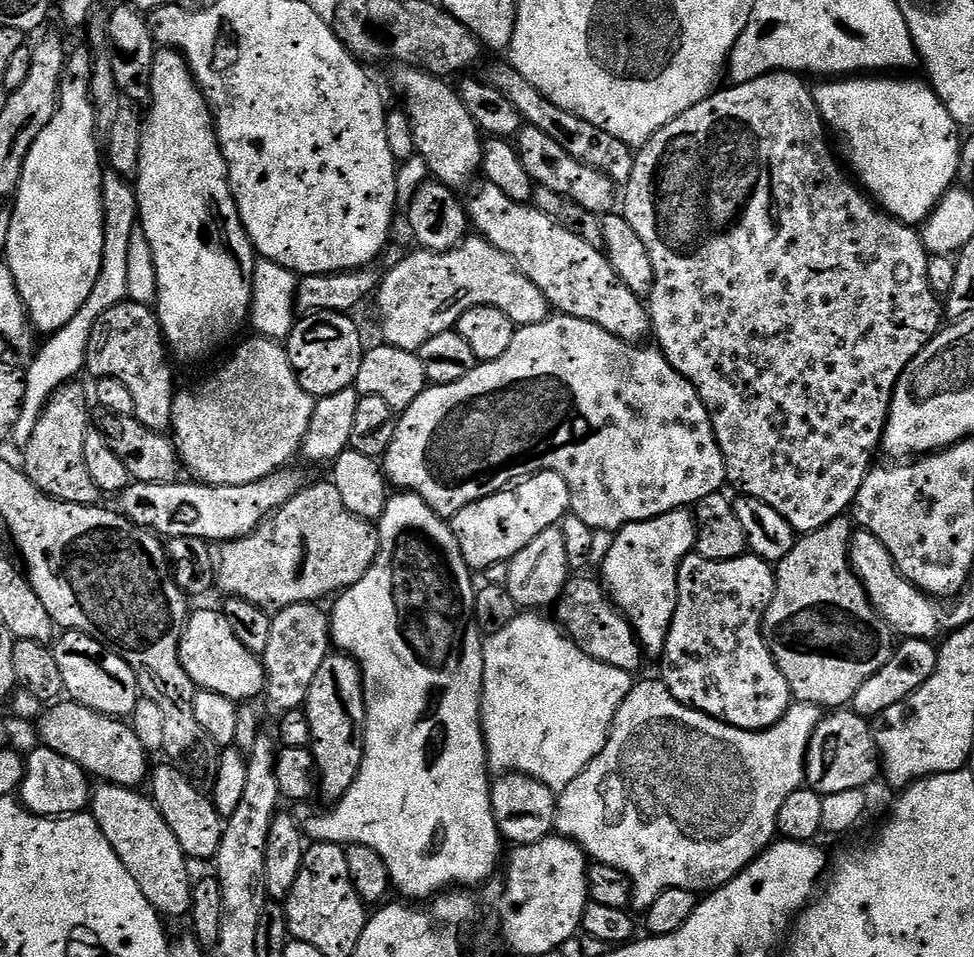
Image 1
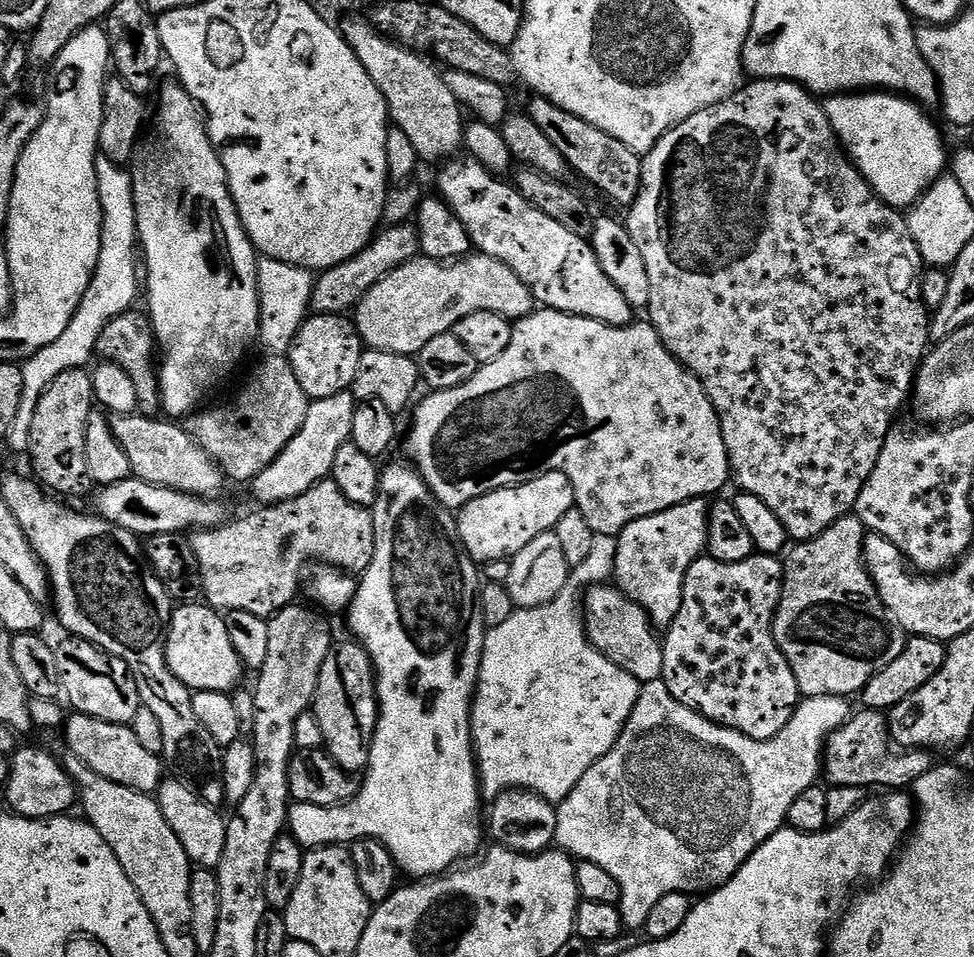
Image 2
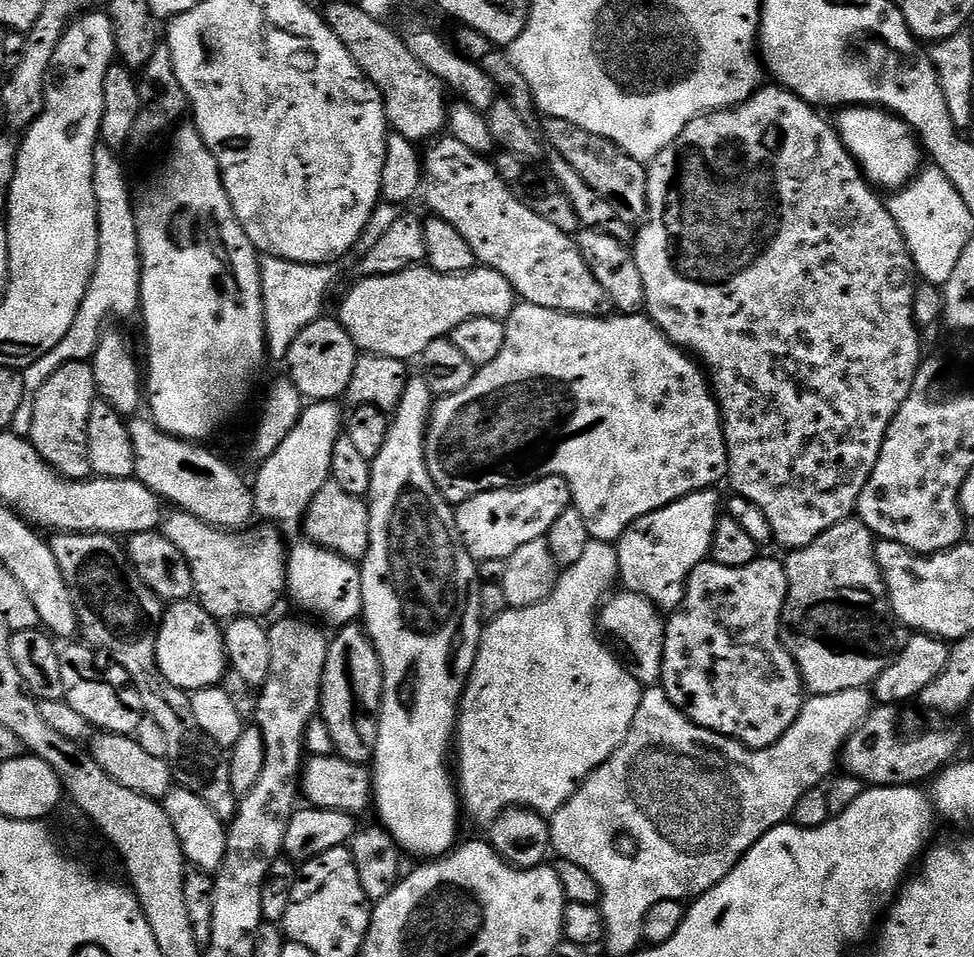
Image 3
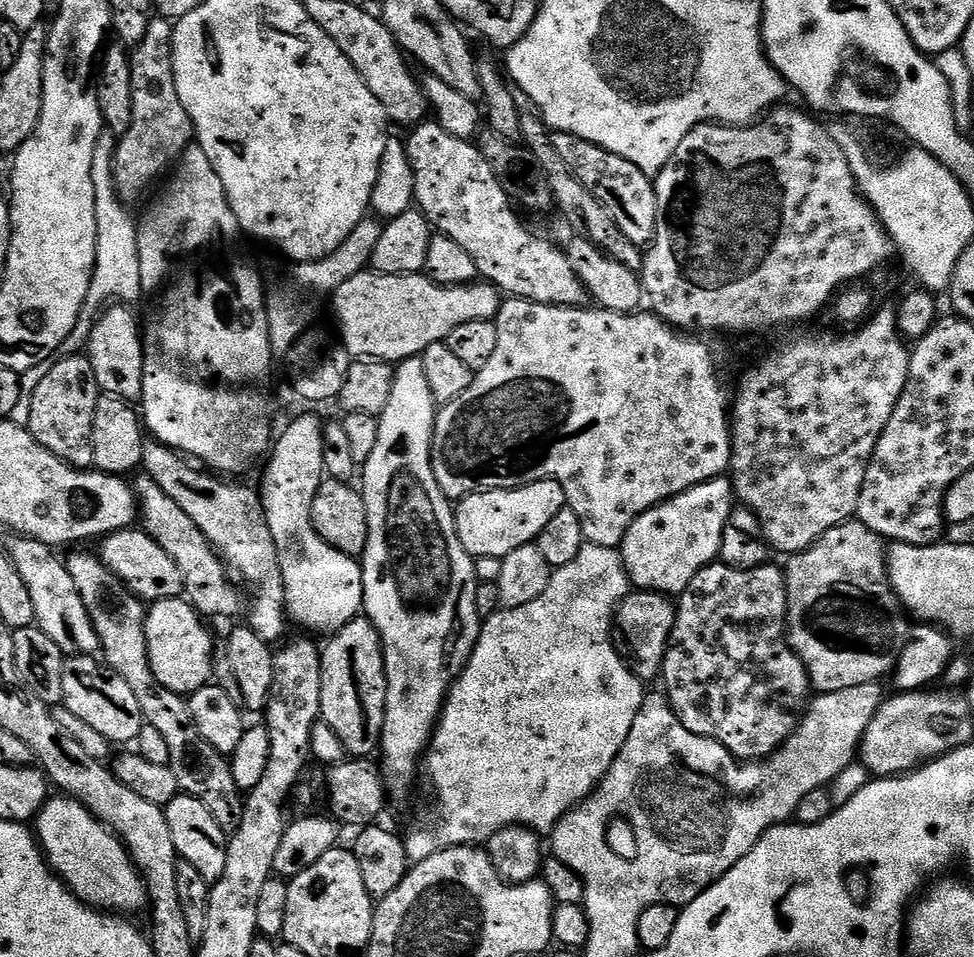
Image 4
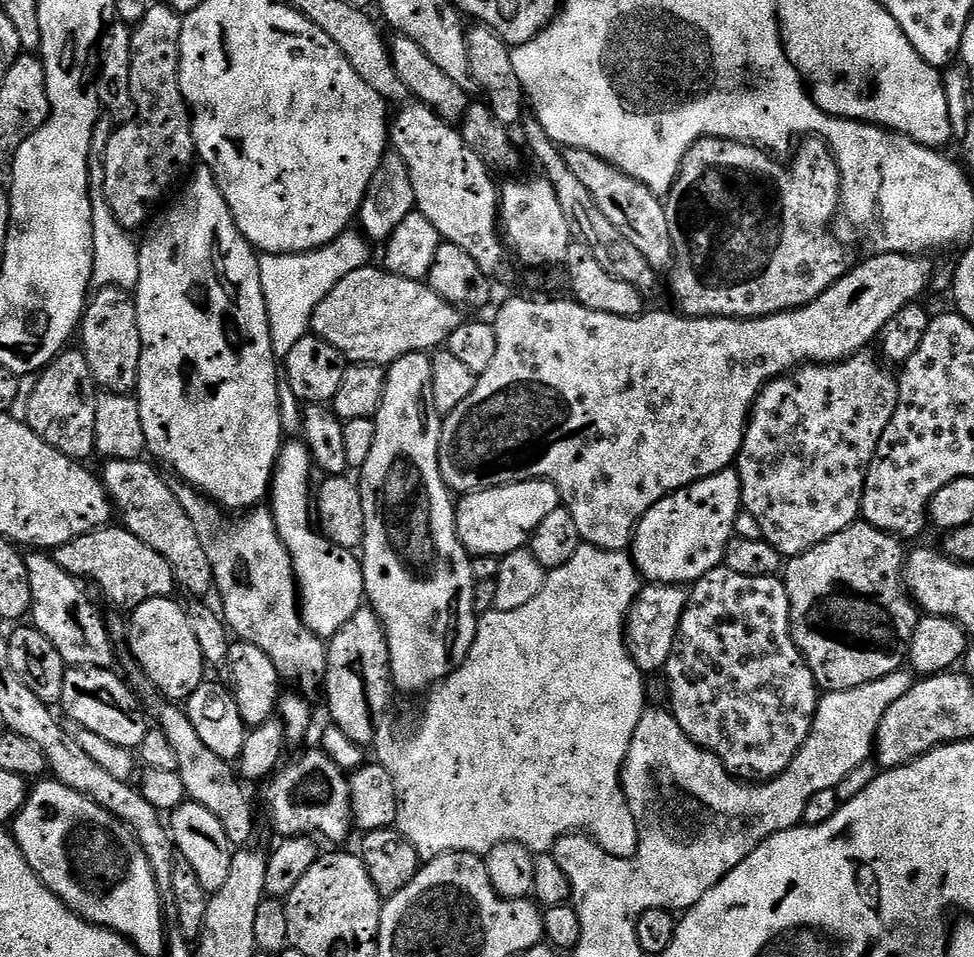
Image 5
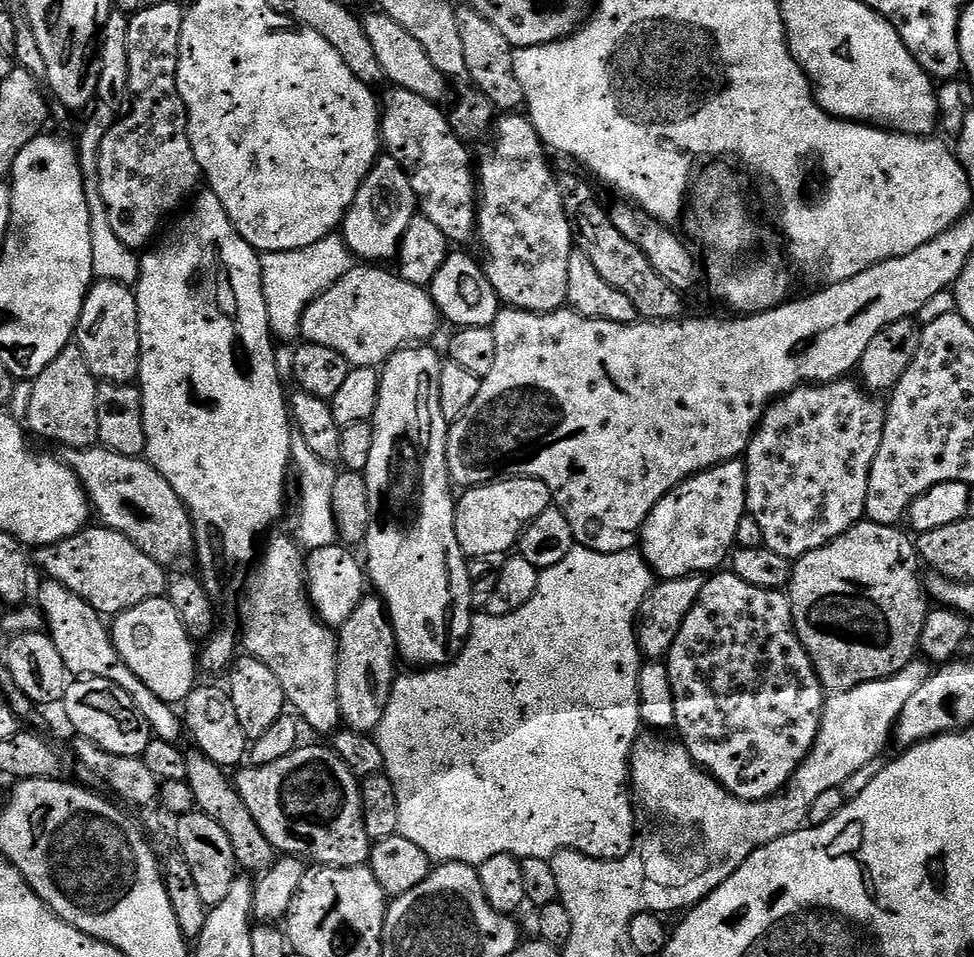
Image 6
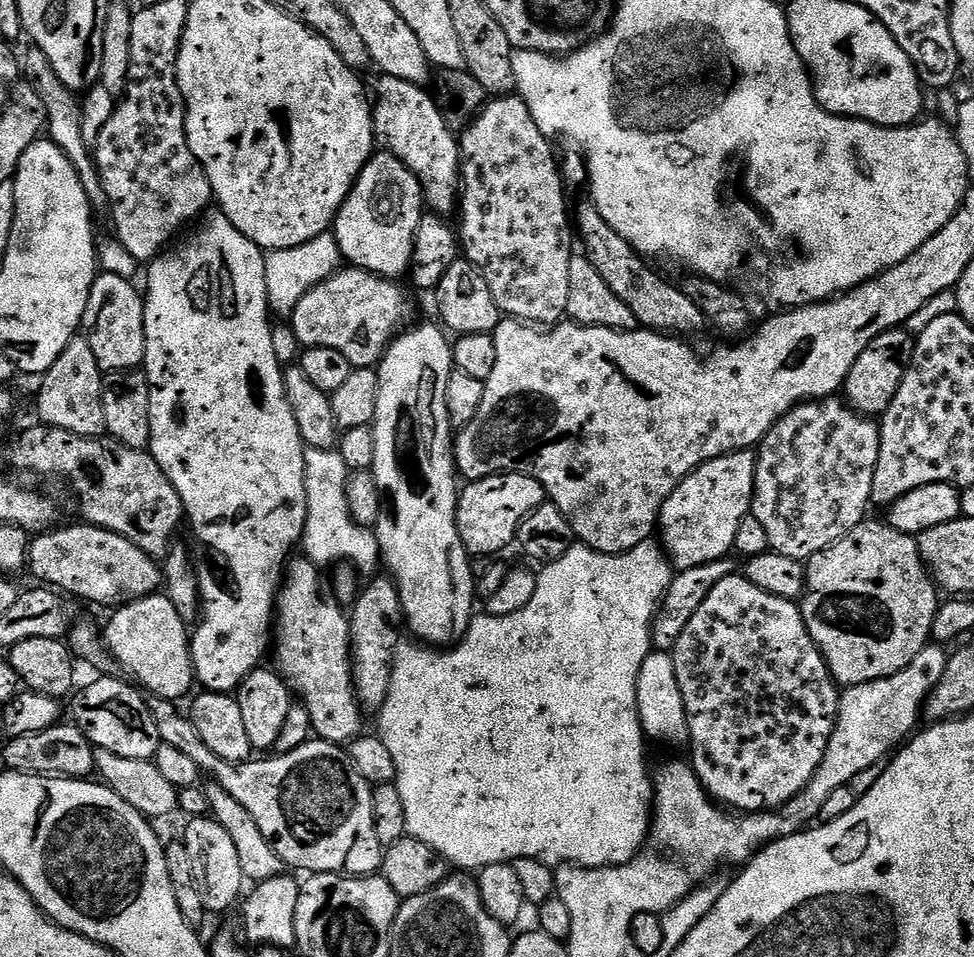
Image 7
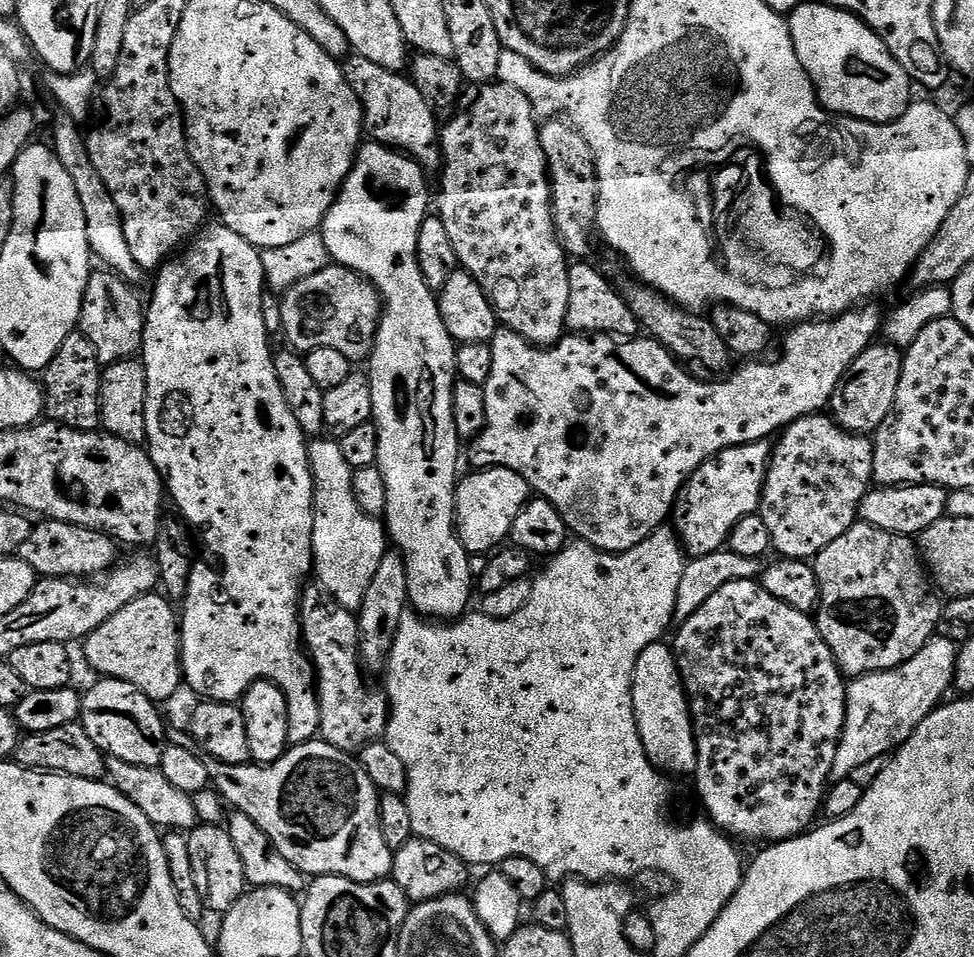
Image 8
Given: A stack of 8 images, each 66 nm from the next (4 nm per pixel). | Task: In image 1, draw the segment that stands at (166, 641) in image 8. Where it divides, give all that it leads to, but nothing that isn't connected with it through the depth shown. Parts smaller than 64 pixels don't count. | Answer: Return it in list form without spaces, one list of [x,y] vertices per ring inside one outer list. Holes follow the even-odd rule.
[[[204,608],[201,612],[193,611],[189,615],[180,639],[180,661],[197,689],[222,694],[237,702],[255,701],[255,696],[259,697],[263,693],[264,665],[261,657],[238,642],[223,611]]]

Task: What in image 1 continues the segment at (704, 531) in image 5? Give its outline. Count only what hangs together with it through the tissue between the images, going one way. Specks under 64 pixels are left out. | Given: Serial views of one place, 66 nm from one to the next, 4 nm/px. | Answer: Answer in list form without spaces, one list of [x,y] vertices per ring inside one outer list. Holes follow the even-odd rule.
[[[688,510],[667,512],[653,520],[643,520],[625,524],[612,538],[610,550],[604,556],[602,565],[602,583],[612,598],[613,604],[623,612],[624,617],[632,623],[645,657],[663,657],[668,631],[678,606],[678,570],[682,562],[696,547],[696,522],[693,513]]]

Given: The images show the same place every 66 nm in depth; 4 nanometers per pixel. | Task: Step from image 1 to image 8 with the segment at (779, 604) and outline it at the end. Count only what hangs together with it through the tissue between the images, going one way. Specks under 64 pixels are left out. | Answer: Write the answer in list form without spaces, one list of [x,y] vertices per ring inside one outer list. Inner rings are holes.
[[[857,522],[850,526],[850,530],[846,530],[846,534],[842,534],[842,538],[834,538],[834,542],[830,542],[830,546],[826,546],[826,550],[822,550],[815,556],[814,567],[820,583],[820,603],[817,604],[814,613],[816,629],[822,634],[826,646],[830,646],[836,659],[836,665],[840,667],[845,677],[869,676],[875,672],[885,672],[891,668],[902,666],[906,662],[910,662],[910,658],[914,658],[914,654],[918,654],[918,650],[922,650],[922,646],[926,646],[926,642],[937,635],[939,628],[936,627],[942,624],[942,600],[921,561],[917,541],[913,537],[894,534],[890,530],[878,530],[878,526]]]

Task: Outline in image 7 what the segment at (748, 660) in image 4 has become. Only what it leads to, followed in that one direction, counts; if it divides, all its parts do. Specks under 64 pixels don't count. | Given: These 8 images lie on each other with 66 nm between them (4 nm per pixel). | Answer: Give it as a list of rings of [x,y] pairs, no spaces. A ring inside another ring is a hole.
[[[742,574],[722,578],[722,582],[718,582],[718,586],[710,590],[710,594],[706,594],[706,602],[702,602],[702,606],[694,610],[694,618],[686,622],[686,630],[682,630],[682,635],[678,637],[670,655],[674,662],[674,670],[678,674],[678,690],[682,690],[682,702],[686,706],[688,739],[690,749],[692,748],[690,763],[708,795],[725,809],[735,810],[740,814],[775,812],[789,804],[810,782],[826,754],[826,746],[830,742],[833,730],[836,729],[836,712],[840,708],[842,695],[841,689],[828,670],[824,655],[806,630],[799,603],[778,598],[774,594],[766,594],[766,590],[758,590],[758,586],[754,586],[754,582],[750,582]]]

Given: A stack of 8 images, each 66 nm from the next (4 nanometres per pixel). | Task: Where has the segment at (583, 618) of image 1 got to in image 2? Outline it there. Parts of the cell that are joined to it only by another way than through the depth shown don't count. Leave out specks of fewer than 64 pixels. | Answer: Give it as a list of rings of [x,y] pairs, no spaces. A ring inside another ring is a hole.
[[[611,583],[593,584],[587,589],[582,600],[582,615],[584,618],[584,631],[588,634],[588,640],[603,654],[614,662],[626,674],[630,674],[635,680],[647,682],[659,680],[664,675],[664,645],[657,629],[653,628],[652,620],[649,619],[645,611],[640,606],[626,598],[620,589]]]

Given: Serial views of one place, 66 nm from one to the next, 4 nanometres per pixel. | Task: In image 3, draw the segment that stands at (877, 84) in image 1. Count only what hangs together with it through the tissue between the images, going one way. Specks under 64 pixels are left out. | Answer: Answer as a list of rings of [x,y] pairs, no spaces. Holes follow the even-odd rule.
[[[849,106],[839,109],[835,113],[834,127],[840,134],[840,141],[848,147],[848,152],[856,159],[861,172],[877,189],[899,190],[908,184],[916,173],[921,171],[920,154],[922,156],[922,144],[917,133],[905,120],[879,106]]]

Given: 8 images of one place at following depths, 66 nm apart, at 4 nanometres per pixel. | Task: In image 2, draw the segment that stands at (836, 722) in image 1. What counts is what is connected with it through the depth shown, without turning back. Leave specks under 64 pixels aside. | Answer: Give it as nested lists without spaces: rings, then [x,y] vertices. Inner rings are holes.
[[[859,710],[860,712],[853,711],[848,717],[848,721],[844,723],[838,730],[834,730],[828,736],[828,741],[824,743],[824,754],[822,757],[822,772],[826,777],[828,776],[827,783],[833,788],[838,786],[858,786],[865,790],[871,790],[871,788],[876,788],[872,790],[908,790],[911,789],[912,785],[916,783],[918,778],[922,778],[922,774],[926,774],[933,766],[934,759],[932,760],[933,753],[931,751],[922,748],[913,748],[911,750],[897,750],[894,747],[893,737],[888,735],[888,722],[883,712],[874,712],[871,710]]]

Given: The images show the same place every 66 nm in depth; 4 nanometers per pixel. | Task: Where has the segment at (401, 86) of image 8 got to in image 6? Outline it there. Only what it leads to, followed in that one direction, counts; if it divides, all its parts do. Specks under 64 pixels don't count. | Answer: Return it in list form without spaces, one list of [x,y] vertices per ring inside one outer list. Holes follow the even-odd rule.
[[[395,86],[387,89],[389,92],[382,96],[382,115],[380,118],[380,138],[382,148],[387,155],[393,156],[401,166],[404,173],[410,178],[412,189],[416,195],[416,203],[419,211],[446,238],[456,246],[468,246],[473,243],[477,235],[476,214],[478,211],[478,172],[474,167],[474,156],[471,156],[469,145],[464,144],[454,135],[452,127],[448,125],[448,117],[435,104],[431,104],[426,98],[422,98],[413,92],[407,92],[405,88]]]

